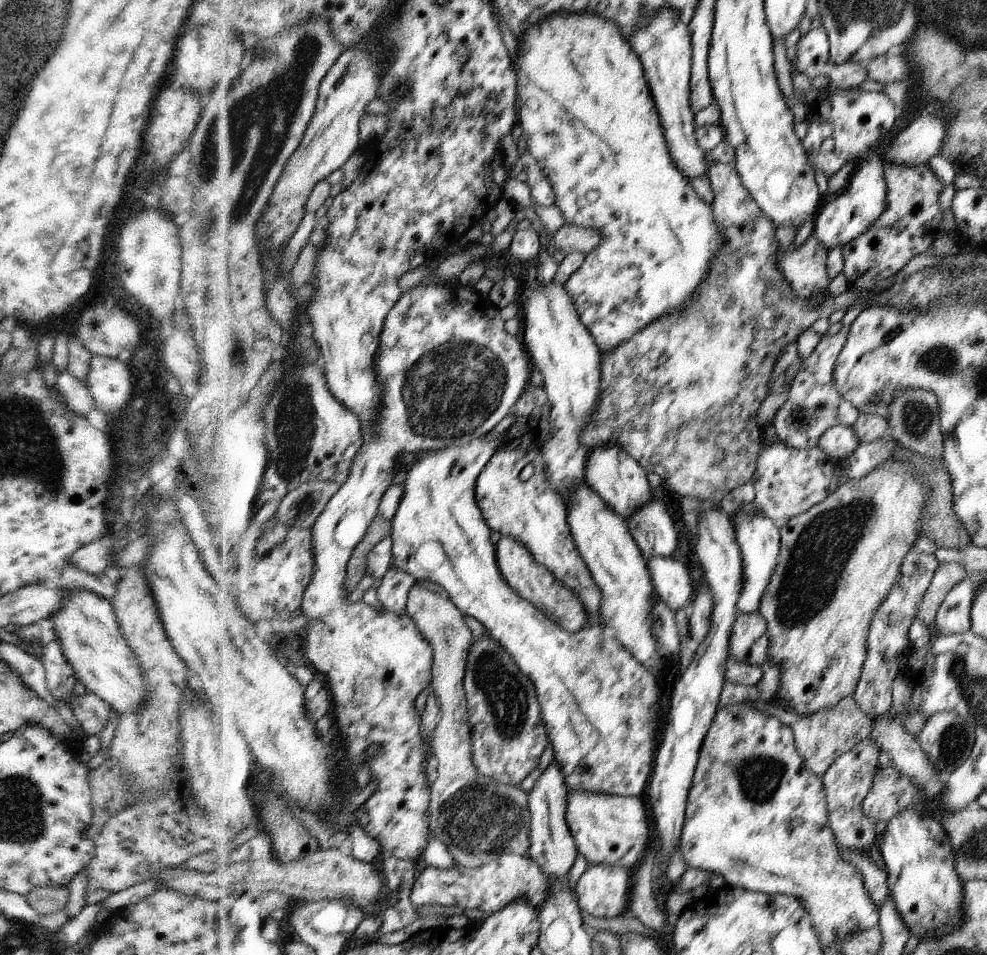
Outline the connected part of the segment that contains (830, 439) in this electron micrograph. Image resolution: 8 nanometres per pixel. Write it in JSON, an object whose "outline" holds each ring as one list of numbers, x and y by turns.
{"outline":[[832,426,818,438,818,447,830,458,848,458,856,452,858,446,860,442,852,426]]}

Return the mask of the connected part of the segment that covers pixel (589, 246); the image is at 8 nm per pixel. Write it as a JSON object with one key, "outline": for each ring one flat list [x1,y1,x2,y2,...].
{"outline":[[564,223,550,244,562,254,570,252,591,253,602,240,602,233,596,229,587,229]]}

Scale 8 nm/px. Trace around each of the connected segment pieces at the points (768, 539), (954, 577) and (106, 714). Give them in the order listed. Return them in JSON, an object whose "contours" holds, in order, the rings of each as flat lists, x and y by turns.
{"contours":[[[754,502,742,505,740,510,730,516,730,522,733,524,736,542,741,552,743,579,746,580,744,588,741,588,735,609,740,613,754,612,776,568,779,555,779,528,773,520,770,520,756,507]],[[939,563,939,567,935,570,930,586,924,593,923,601,920,603,920,612,918,612,918,620,922,620,926,626,930,626,935,622,935,616,938,609,948,593,960,581,964,580,967,570,958,563]],[[72,692,68,702,74,716,88,737,100,734,104,730,112,712,106,702,88,692,84,696,78,696]]]}

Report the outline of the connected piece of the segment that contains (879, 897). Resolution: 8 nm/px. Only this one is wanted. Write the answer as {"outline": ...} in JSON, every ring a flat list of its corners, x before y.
{"outline":[[842,849,841,856,855,865,864,877,865,887,869,891,871,899,881,908,883,902,888,898,890,889,888,886,888,873,884,866,877,865,870,854,850,849]]}

